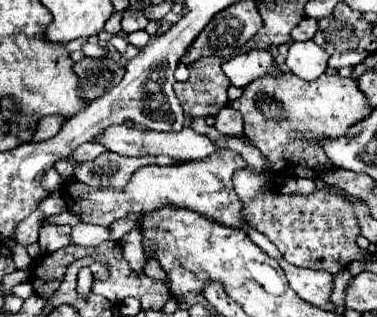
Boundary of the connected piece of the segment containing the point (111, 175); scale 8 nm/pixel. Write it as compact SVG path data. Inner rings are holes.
M102 152L92 162L76 164L74 174L76 180L88 184L92 188L124 188L132 174L148 164L172 164L176 160L164 156L148 156L148 158L126 158L114 152Z

